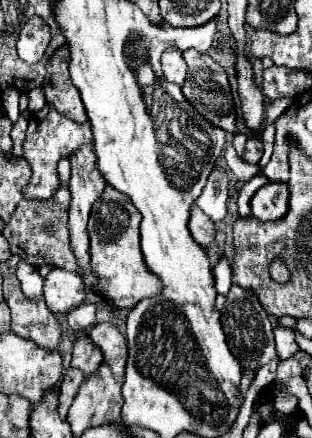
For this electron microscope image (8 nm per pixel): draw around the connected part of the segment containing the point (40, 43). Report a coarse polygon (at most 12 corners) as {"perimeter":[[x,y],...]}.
{"perimeter":[[39,16],[19,32],[19,58],[39,62],[51,34]]}

